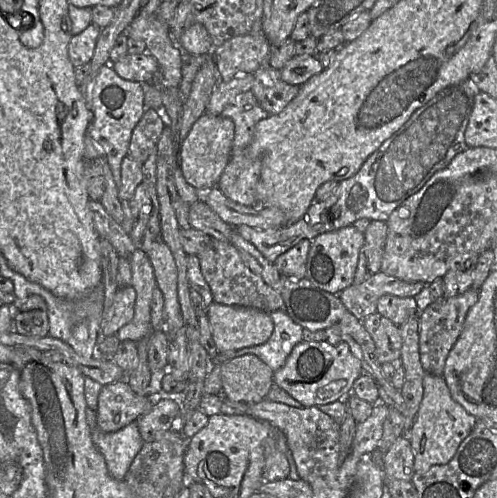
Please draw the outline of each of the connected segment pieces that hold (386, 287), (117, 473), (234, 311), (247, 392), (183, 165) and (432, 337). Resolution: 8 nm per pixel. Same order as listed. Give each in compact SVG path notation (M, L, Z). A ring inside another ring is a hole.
M379 271L360 284L352 283L338 295L348 311L364 321L367 316L377 312L377 303L381 296L390 294L415 297L425 286L420 281L404 281Z
M87 408L86 419L92 430L92 440L103 455L110 475L123 480L131 463L144 441L137 421L133 421L116 432L103 432L97 427L97 414Z
M214 301L208 306L207 315L219 353L263 344L274 330L274 322L270 314L252 307L229 306Z
M252 354L234 357L221 365L222 394L237 402L259 403L267 399L274 372Z
M203 114L193 125L180 147L180 168L184 179L199 192L218 187L222 173L232 156L235 138L233 120L222 115Z
M470 288L464 294L435 300L419 313L419 353L426 373L442 376L447 356L461 333L466 315L478 299L479 290Z

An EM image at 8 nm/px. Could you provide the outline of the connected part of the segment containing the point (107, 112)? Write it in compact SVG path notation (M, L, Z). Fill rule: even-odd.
M109 64L100 68L93 85L90 103L92 121L88 134L94 145L101 150L111 168L117 187L121 184L122 160L128 156L129 145L134 128L144 112L144 85L123 79Z

